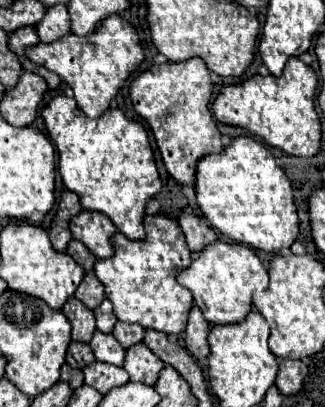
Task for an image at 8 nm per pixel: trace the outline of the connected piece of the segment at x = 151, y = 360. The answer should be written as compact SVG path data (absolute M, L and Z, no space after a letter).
M144 343L132 345L132 349L126 349L124 369L128 371L130 381L154 385L162 367L164 367L164 363Z

